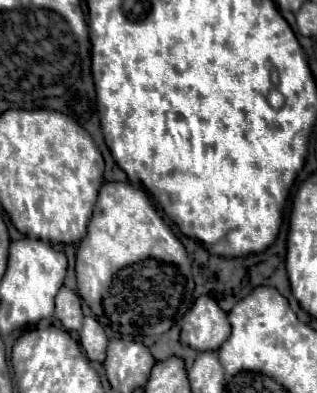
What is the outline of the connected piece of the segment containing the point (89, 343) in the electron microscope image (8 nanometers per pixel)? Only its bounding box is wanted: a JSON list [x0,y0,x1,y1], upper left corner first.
[79,316,107,362]

